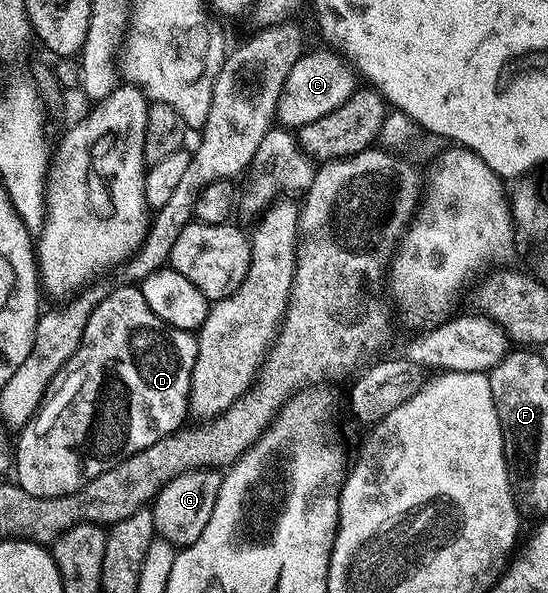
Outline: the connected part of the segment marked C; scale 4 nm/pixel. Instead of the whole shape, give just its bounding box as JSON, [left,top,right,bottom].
[275,51,356,130]

